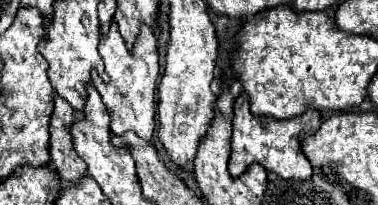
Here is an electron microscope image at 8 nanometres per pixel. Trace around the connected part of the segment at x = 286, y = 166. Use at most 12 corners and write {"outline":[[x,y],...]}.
{"outline":[[235,99],[229,173],[259,163],[283,179],[309,179],[301,141],[321,111],[253,117]]}

